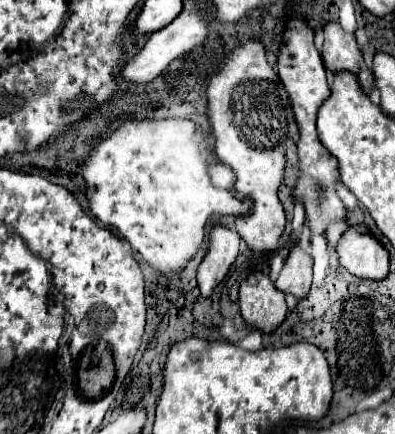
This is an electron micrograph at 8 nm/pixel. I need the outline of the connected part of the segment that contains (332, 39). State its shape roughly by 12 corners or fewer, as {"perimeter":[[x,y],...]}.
{"perimeter":[[327,22],[323,62],[331,72],[353,72],[369,92],[373,74],[355,36]]}

